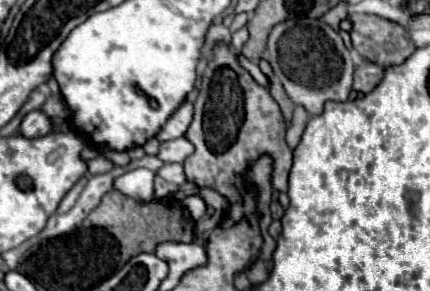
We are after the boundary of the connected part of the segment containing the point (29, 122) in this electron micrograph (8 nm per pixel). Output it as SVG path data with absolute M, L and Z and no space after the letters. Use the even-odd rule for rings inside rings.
M34 110L24 116L20 122L20 136L24 138L36 138L36 136L46 136L52 132L48 116L44 116L40 110Z

